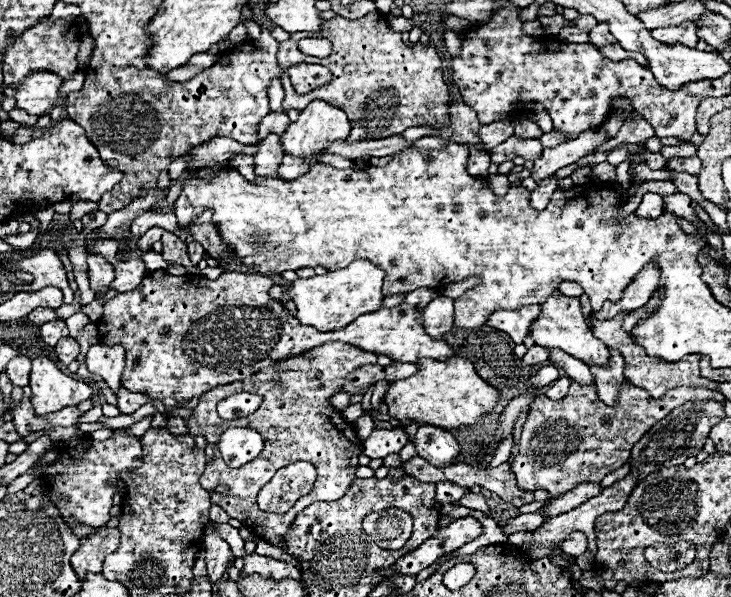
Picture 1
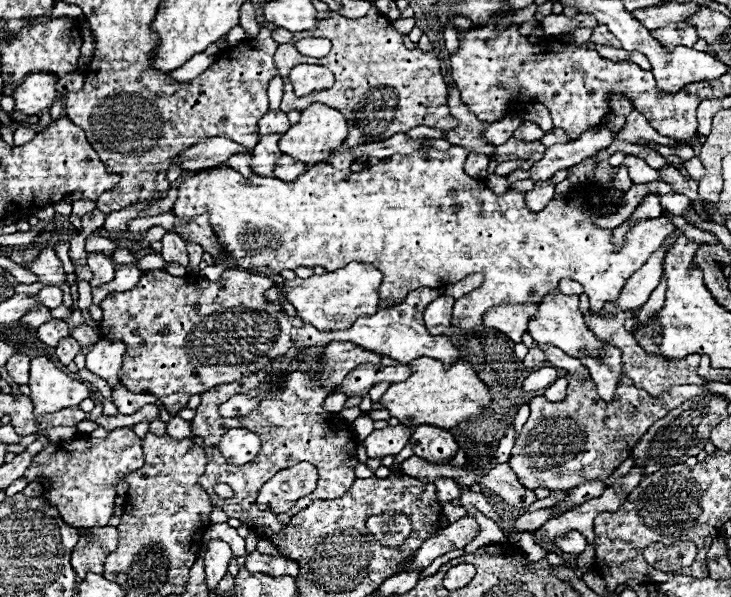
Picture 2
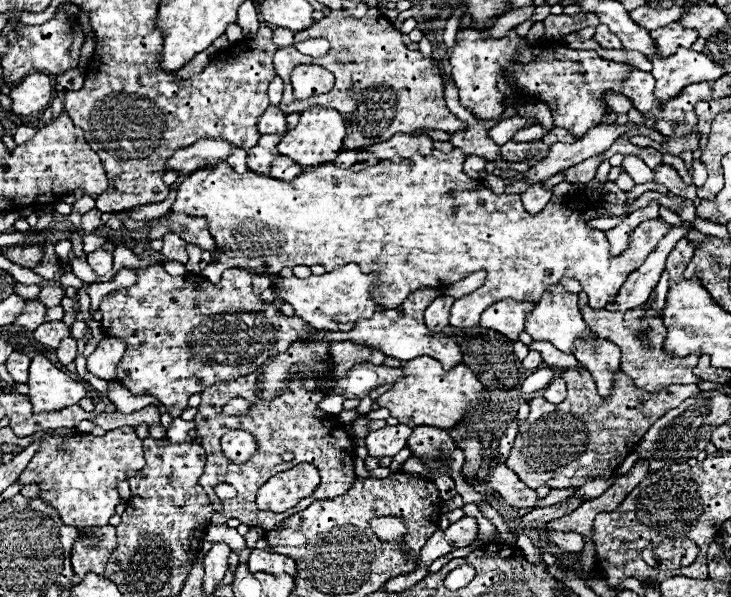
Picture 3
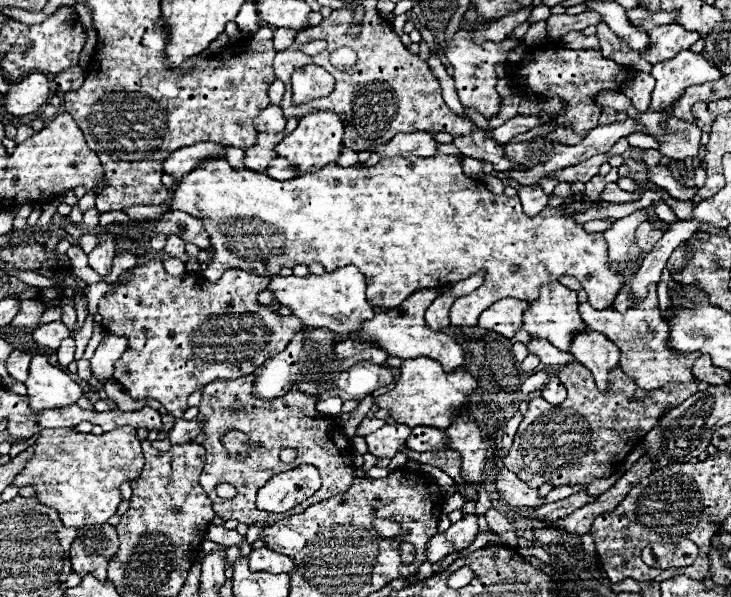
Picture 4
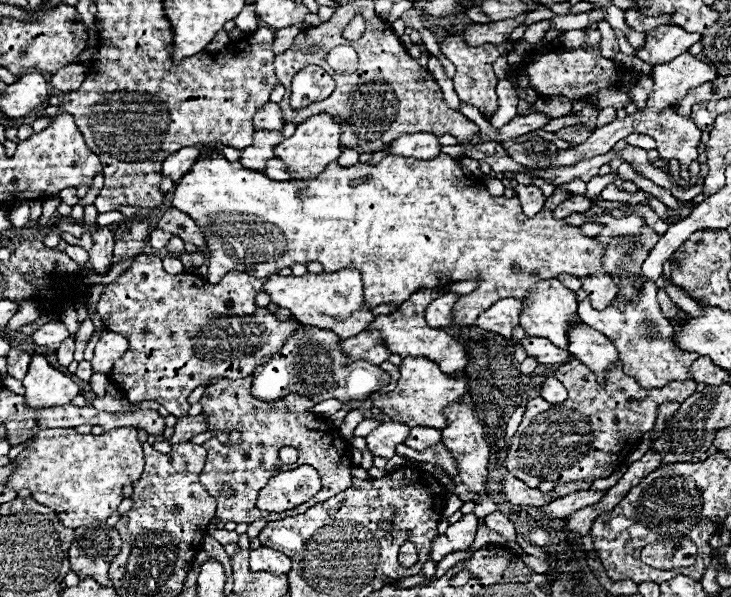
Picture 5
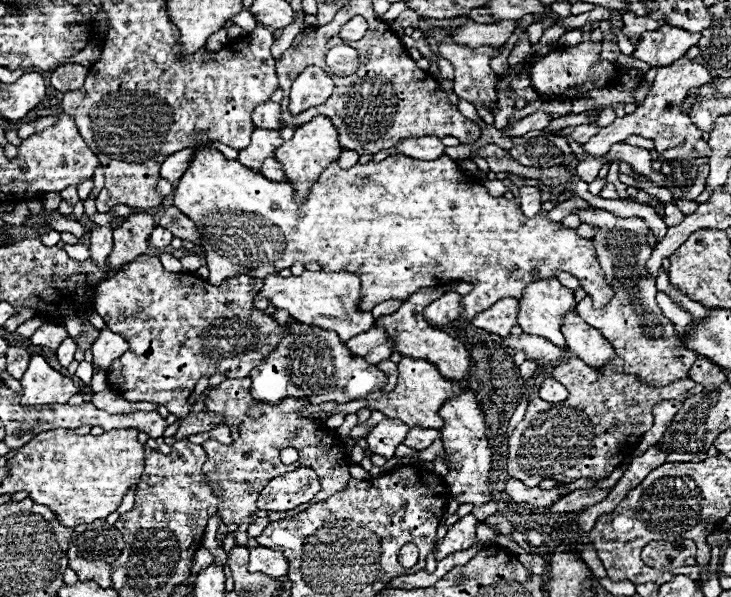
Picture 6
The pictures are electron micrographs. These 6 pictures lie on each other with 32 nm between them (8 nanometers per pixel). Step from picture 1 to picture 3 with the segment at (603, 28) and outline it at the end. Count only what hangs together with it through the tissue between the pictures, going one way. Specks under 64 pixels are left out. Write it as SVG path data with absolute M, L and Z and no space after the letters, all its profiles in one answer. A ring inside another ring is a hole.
M596 26L596 32L592 36L602 48L622 48L620 40L616 40L616 36L610 34L608 26Z

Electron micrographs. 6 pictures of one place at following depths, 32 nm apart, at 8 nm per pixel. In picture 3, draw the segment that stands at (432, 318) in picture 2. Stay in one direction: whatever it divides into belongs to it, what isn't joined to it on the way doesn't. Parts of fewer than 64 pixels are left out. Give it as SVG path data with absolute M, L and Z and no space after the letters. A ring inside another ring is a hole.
M440 296L436 298L424 312L424 320L430 332L440 334L450 324L450 308L454 304L452 296Z

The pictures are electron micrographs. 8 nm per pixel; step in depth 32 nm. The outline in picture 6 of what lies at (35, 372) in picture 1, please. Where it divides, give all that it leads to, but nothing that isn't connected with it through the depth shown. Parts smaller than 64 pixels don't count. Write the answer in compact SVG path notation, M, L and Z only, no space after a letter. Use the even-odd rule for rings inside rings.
M38 354L30 358L28 370L20 382L24 388L22 402L26 406L68 404L68 400L78 394L78 386L70 378L48 366L44 356Z

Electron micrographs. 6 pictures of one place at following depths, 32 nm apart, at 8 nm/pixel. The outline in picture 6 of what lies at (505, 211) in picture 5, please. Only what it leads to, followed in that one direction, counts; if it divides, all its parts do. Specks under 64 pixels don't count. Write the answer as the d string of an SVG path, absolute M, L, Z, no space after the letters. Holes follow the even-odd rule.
M200 144L200 146L196 146L196 156L194 156L190 168L184 172L184 176L176 184L176 190L174 190L174 206L180 208L180 212L184 212L190 220L200 222L196 226L200 228L200 232L204 236L204 254L206 254L206 266L210 270L210 278L208 278L210 284L220 284L220 280L226 280L228 276L234 276L236 272L244 272L244 274L250 274L250 276L256 276L256 278L264 278L268 274L278 274L280 270L290 268L294 262L312 262L314 260L314 262L318 262L322 266L324 272L338 272L338 270L344 270L344 268L348 268L348 272L356 272L360 276L362 284L364 284L364 288L360 290L360 308L366 310L366 312L370 312L376 304L386 302L386 300L400 300L400 302L404 302L404 300L408 300L408 296L412 296L412 292L418 292L420 288L442 286L448 280L474 282L476 288L460 300L462 312L460 312L458 320L462 320L462 322L472 322L476 314L484 312L486 308L490 308L500 298L508 298L508 296L522 298L522 292L524 292L524 288L528 284L538 282L542 278L554 278L556 272L568 272L568 274L576 276L580 280L580 286L588 292L588 296L592 298L592 302L594 302L596 308L604 308L612 300L612 296L614 296L614 288L608 284L608 280L604 278L602 268L598 264L594 240L580 238L574 228L564 228L560 222L548 220L548 212L546 210L538 212L534 218L526 218L522 214L520 206L516 204L516 200L506 200L504 196L500 196L500 198L490 196L488 190L484 190L482 186L478 186L472 180L468 180L462 174L462 170L458 168L456 160L452 160L446 154L440 156L440 158L436 158L436 160L416 160L416 158L408 158L408 156L388 156L386 160L382 160L378 164L376 162L356 164L356 166L352 166L348 170L340 168L334 162L312 184L308 198L302 204L298 204L294 200L294 186L290 182L272 182L272 180L264 178L260 172L254 172L250 168L244 168L240 162L228 160L214 146Z

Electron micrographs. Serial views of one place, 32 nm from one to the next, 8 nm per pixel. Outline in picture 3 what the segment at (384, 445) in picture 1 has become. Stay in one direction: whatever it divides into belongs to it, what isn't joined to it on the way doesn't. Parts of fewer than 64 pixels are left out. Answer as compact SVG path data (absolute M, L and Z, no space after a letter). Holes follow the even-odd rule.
M396 424L396 426L386 426L380 430L374 430L366 436L366 446L368 446L368 456L374 458L384 458L384 456L396 456L408 442L408 436L412 434L410 426L406 424Z

